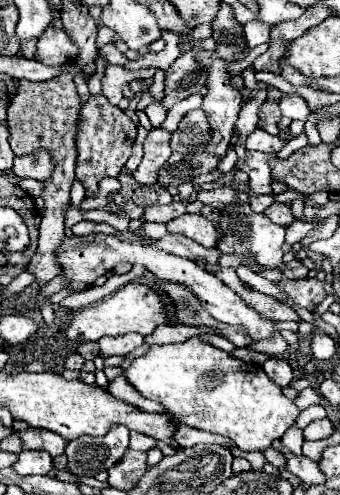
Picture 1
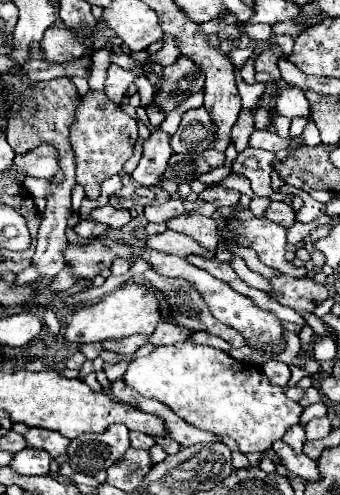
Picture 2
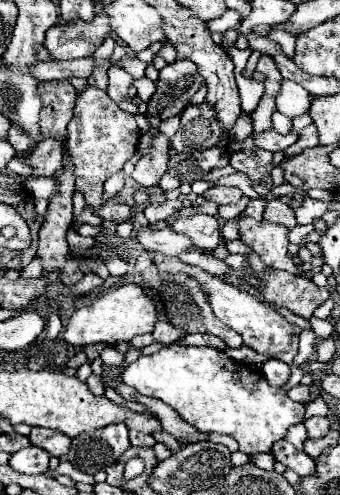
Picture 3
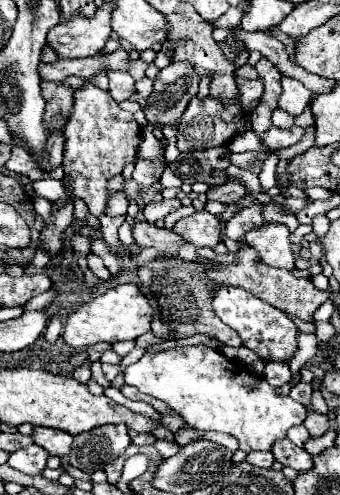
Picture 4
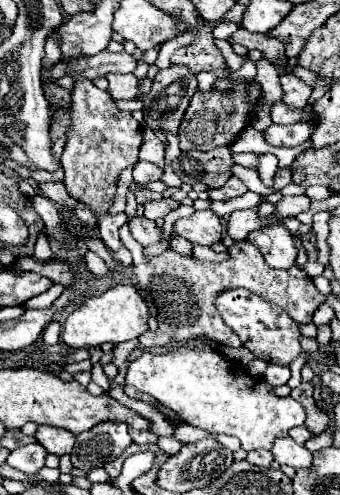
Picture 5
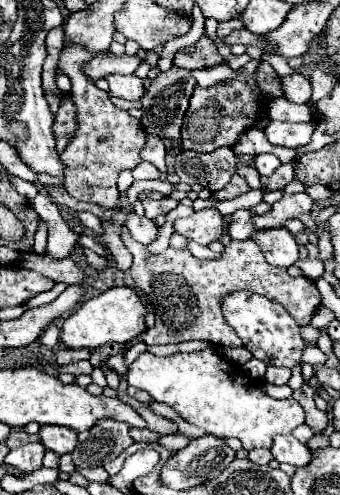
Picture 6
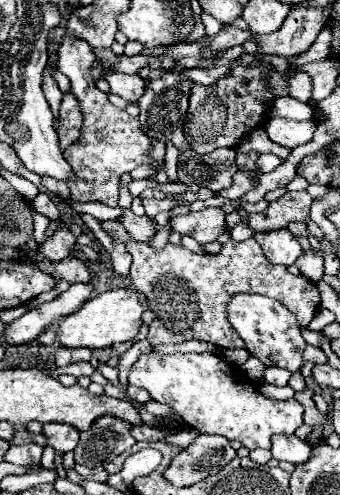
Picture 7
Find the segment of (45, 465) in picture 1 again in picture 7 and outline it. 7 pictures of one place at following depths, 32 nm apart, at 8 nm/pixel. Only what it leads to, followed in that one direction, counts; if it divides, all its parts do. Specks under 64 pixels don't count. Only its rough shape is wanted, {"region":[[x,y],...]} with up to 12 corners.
{"region":[[30,442],[10,446],[4,462],[40,464],[42,446]]}

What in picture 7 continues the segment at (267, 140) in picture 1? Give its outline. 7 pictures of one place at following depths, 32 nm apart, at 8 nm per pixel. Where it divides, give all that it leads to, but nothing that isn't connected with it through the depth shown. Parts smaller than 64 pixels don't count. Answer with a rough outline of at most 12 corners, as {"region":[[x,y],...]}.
{"region":[[272,118],[266,132],[272,142],[294,148],[312,140],[314,120]]}

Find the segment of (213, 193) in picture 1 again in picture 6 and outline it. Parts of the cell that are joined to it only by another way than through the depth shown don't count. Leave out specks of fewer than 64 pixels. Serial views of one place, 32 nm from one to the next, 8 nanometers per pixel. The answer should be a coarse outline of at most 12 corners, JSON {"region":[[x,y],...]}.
{"region":[[234,174],[230,184],[212,196],[230,200],[250,190],[240,174]]}

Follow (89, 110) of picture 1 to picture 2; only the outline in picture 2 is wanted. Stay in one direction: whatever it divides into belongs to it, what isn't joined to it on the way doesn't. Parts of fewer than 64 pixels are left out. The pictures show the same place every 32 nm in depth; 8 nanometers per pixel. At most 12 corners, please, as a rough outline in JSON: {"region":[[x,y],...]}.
{"region":[[80,96],[70,128],[76,182],[98,200],[132,156],[136,120],[104,96]]}

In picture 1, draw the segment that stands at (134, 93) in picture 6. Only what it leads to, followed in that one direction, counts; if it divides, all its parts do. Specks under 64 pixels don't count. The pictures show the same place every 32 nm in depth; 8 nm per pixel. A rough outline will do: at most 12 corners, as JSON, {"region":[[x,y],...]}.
{"region":[[108,64],[102,94],[118,104],[124,86],[154,76],[153,67],[136,71]]}

